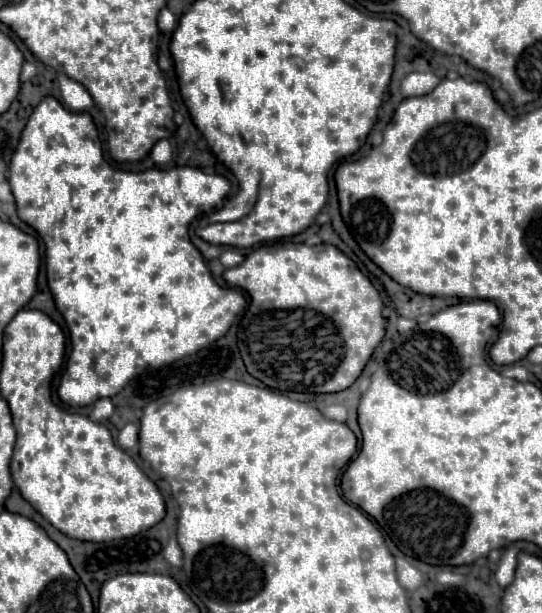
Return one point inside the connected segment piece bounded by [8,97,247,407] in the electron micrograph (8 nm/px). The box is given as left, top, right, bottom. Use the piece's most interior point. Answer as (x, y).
(135, 293)

